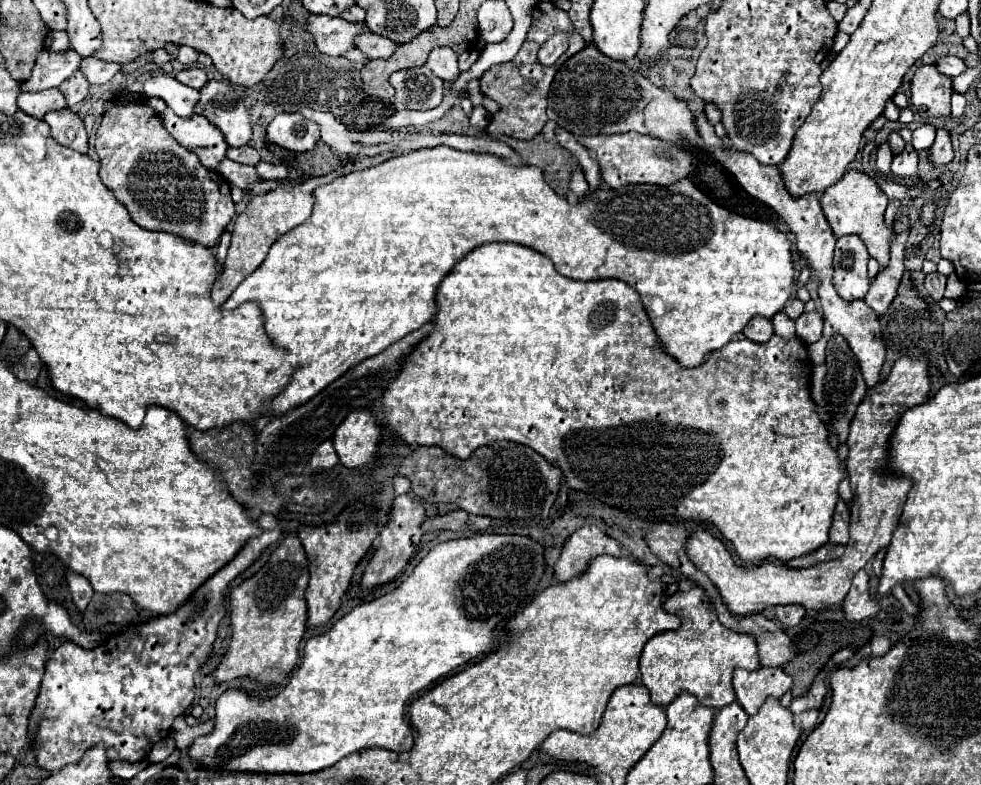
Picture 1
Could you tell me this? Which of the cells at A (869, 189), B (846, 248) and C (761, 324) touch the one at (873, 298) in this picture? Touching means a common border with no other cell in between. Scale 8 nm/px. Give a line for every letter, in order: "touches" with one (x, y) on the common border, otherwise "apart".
A: touches (889, 253)
B: touches (867, 290)
C: apart

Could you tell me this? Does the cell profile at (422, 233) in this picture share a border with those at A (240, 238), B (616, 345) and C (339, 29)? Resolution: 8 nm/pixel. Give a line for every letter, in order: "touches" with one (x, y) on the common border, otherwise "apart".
A: touches (272, 245)
B: touches (582, 280)
C: apart

